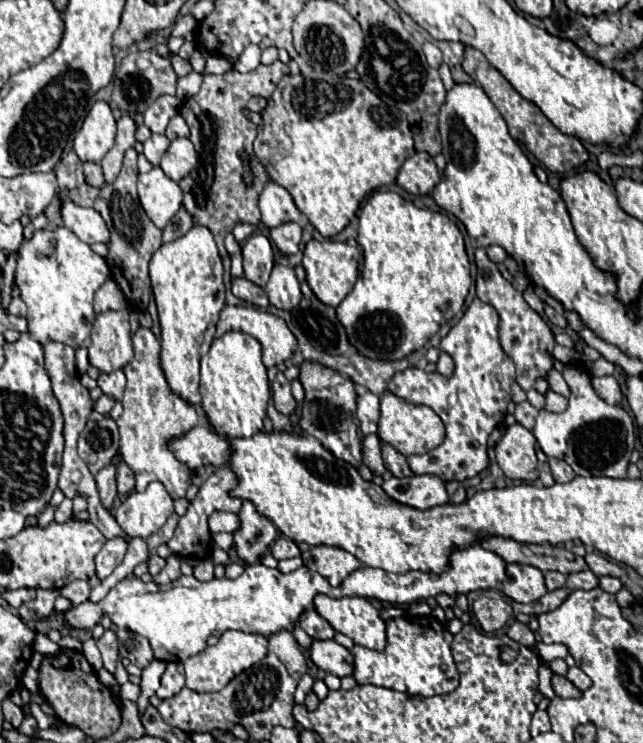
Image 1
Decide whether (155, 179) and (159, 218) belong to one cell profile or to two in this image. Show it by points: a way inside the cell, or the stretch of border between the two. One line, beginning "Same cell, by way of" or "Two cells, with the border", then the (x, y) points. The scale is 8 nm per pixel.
Same cell, by way of (159, 200)

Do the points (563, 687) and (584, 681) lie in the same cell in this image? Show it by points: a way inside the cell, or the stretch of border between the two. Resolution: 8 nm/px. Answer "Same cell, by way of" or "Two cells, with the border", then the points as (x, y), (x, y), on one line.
Two cells, with the border (565, 676), (576, 688), (583, 691)

